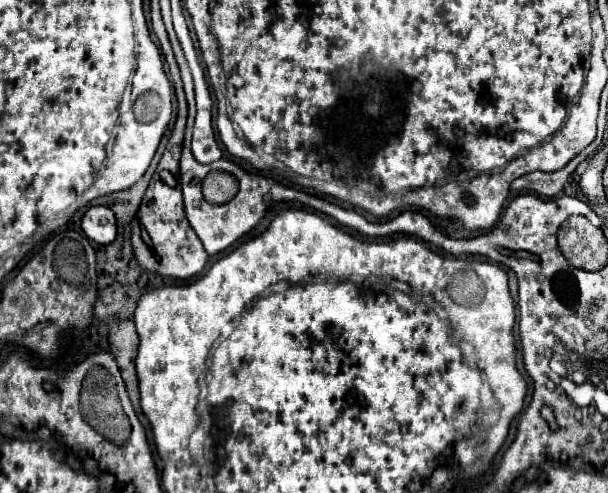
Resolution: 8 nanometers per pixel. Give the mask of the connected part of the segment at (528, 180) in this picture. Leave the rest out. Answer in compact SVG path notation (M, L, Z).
M573 158L565 168L557 170L557 172L529 172L521 178L517 178L511 184L511 190L527 190L539 196L547 196L553 198L561 192L561 188L565 186L567 178L571 176L571 172L577 168L577 164L581 162L581 158Z

